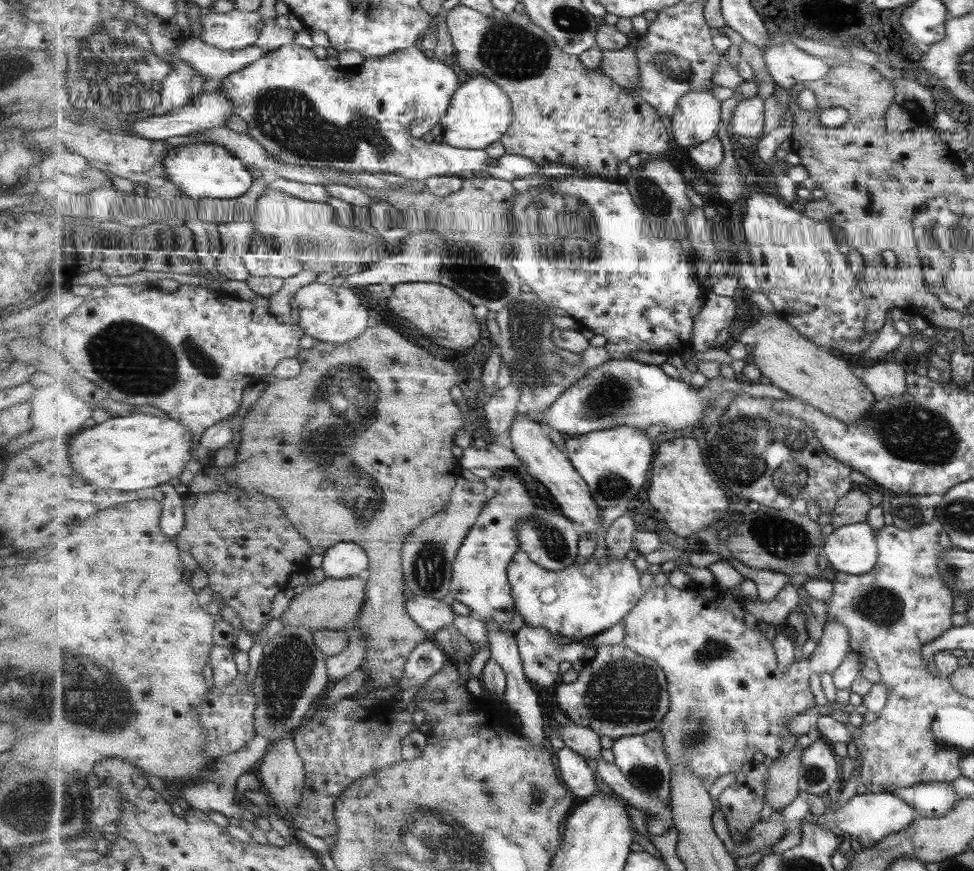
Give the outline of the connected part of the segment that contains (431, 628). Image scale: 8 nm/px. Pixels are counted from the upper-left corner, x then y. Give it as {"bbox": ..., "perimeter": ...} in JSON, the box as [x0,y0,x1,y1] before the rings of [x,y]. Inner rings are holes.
{"bbox":[406,595,455,636],"perimeter":[[[407,595],[406,609],[411,618],[431,636],[439,628],[447,624],[454,624],[455,613],[451,607],[436,598],[421,595],[413,595],[408,598]]]}

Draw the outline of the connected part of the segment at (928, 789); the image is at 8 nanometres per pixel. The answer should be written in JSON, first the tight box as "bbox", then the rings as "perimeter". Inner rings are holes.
{"bbox":[889,782,956,818],"perimeter":[[[948,782],[914,784],[905,788],[893,787],[889,792],[900,798],[922,818],[939,818],[956,801],[955,793]]]}

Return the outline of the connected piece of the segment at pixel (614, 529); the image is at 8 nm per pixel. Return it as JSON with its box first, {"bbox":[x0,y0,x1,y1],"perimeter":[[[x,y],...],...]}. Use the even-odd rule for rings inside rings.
{"bbox":[605,512,637,559],"perimeter":[[[625,512],[610,525],[605,535],[605,542],[612,554],[612,559],[623,558],[627,556],[629,550],[635,548],[632,539],[633,534],[637,532],[636,528],[635,521],[628,512]]]}

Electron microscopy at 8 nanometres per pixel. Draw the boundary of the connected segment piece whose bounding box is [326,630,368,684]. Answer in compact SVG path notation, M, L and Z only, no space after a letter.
M353 631L350 635L350 645L341 653L328 657L328 675L332 684L359 670L365 660L368 640L360 631Z

